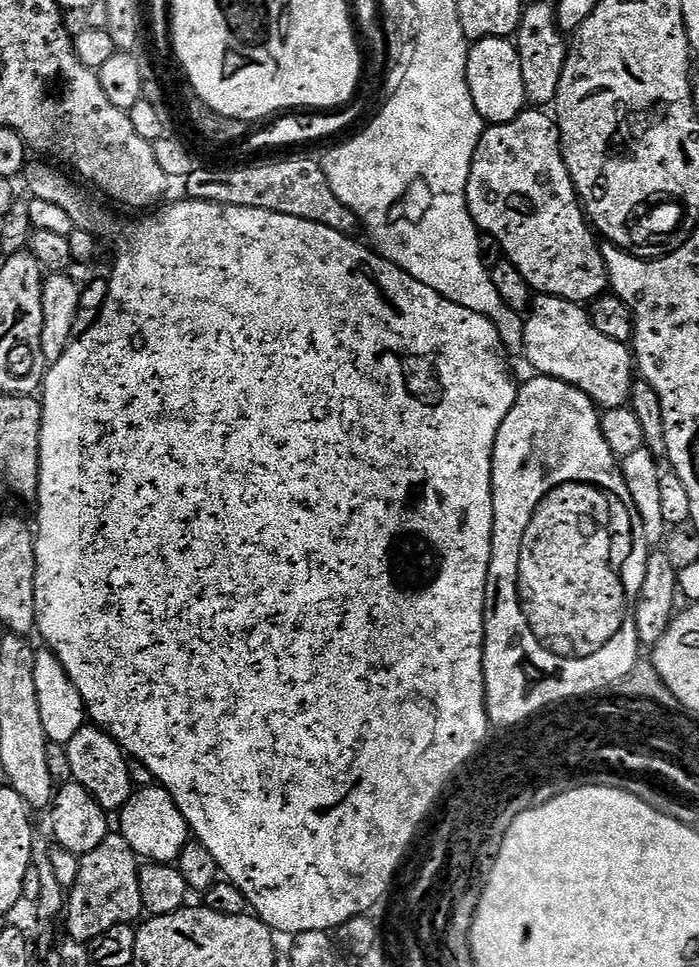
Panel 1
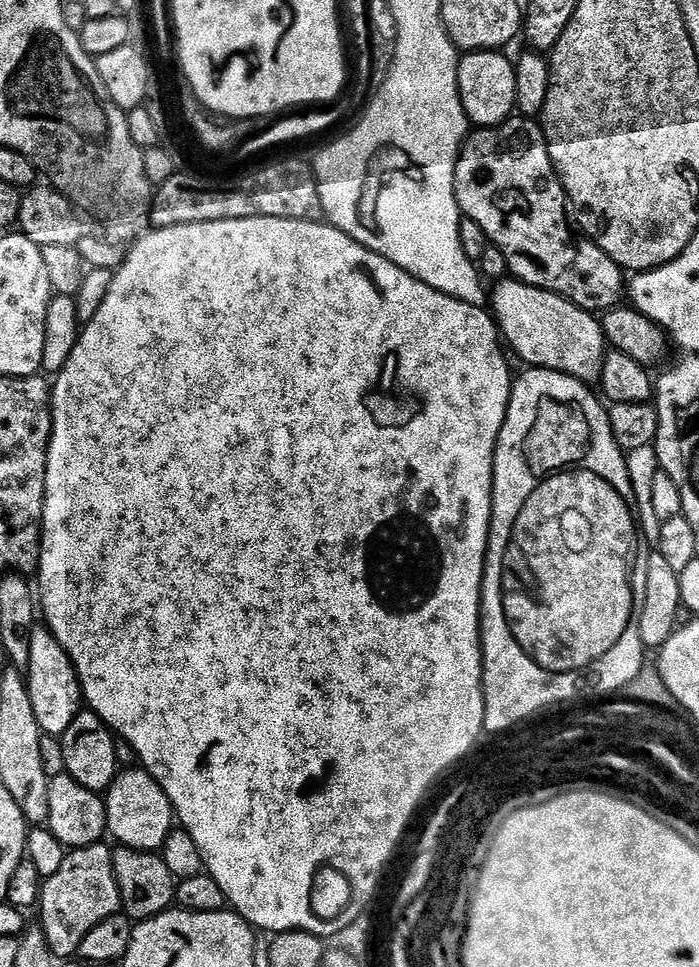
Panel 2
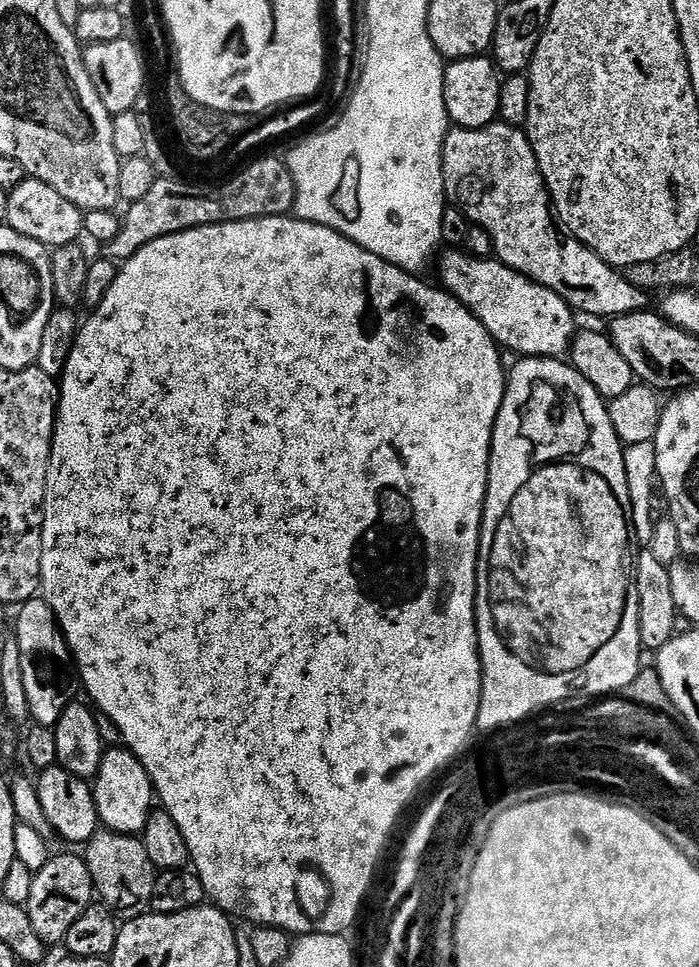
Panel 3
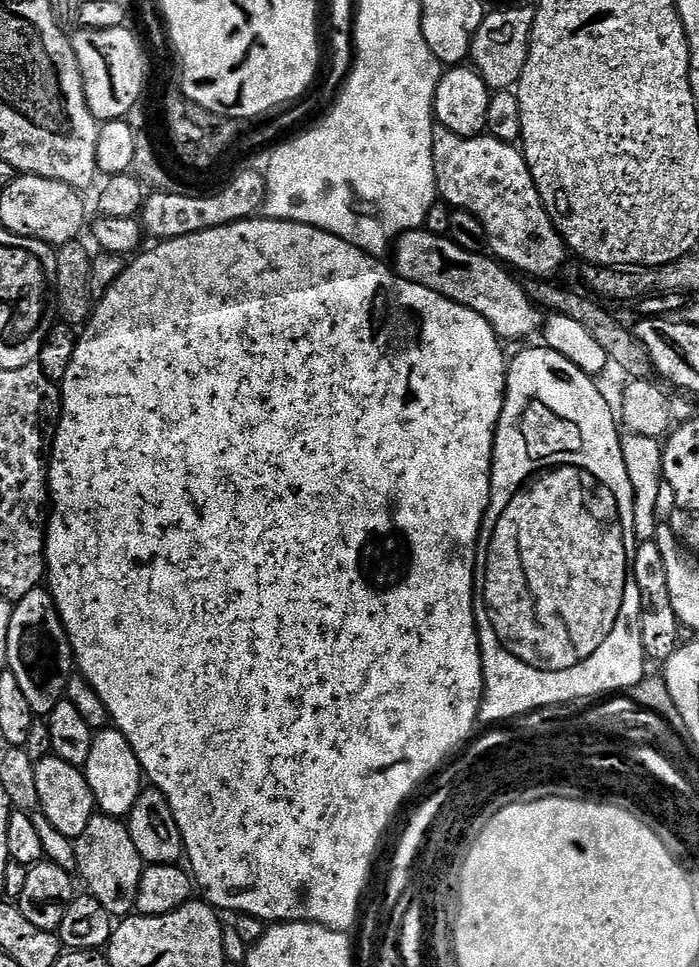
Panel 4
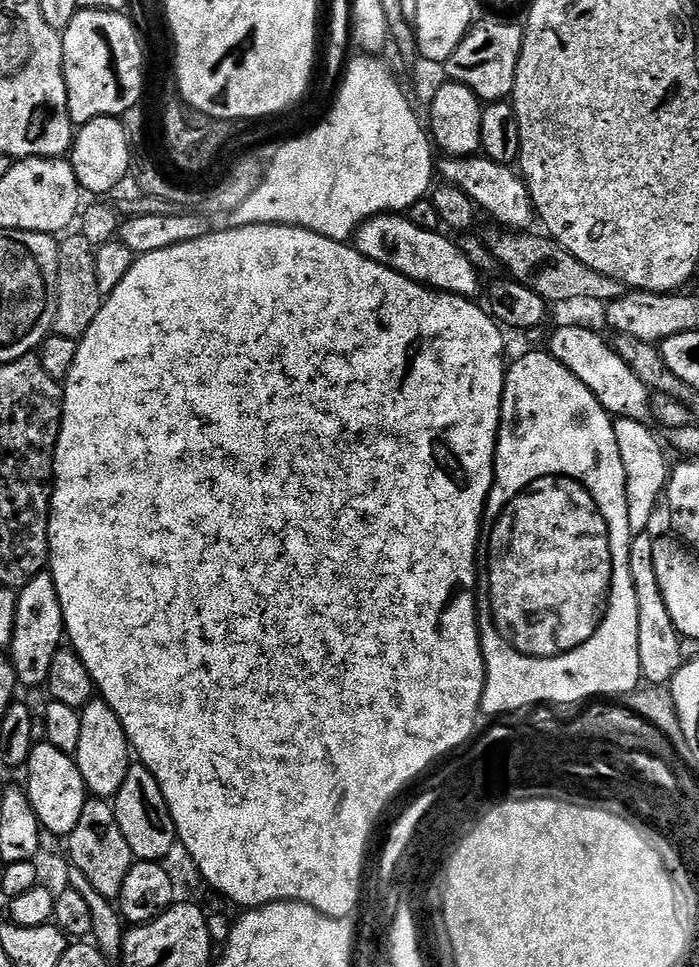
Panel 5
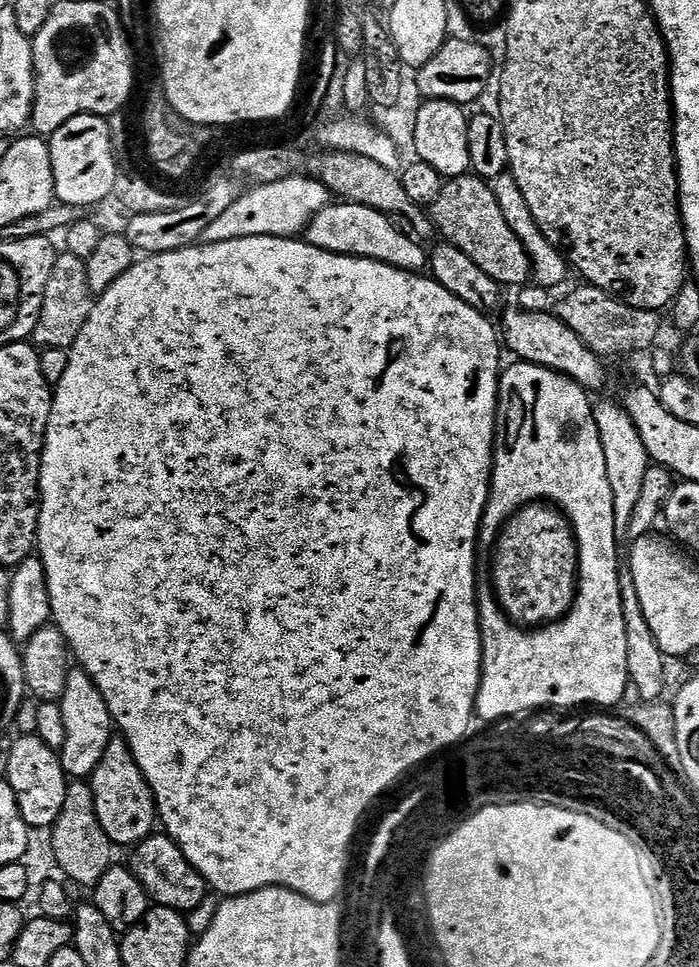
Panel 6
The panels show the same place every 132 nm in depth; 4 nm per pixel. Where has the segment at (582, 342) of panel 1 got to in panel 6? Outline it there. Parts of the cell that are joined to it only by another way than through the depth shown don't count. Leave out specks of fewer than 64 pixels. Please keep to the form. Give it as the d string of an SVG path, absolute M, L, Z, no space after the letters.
M349 202L331 203L308 224L306 239L309 244L327 252L343 256L357 256L367 260L377 260L395 268L405 268L407 272L419 273L430 264L430 252L415 235L403 232L391 215L385 215L366 205Z

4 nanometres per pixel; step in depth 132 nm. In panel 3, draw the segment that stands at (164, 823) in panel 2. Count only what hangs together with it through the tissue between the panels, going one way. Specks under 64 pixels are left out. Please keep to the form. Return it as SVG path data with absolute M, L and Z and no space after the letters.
M109 747L105 751L98 774L94 778L97 814L99 823L105 829L136 834L143 829L144 823L154 811L154 789L152 780L138 757L133 752L120 748Z

